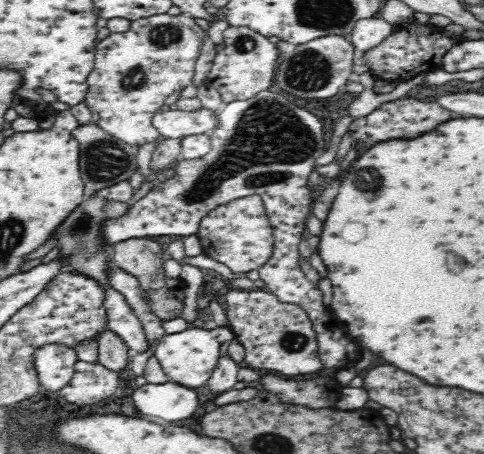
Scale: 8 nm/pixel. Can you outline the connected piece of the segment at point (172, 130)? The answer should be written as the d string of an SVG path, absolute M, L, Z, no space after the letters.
M204 107L192 112L181 110L160 110L152 118L152 125L165 138L180 138L206 134L218 126L218 116Z

